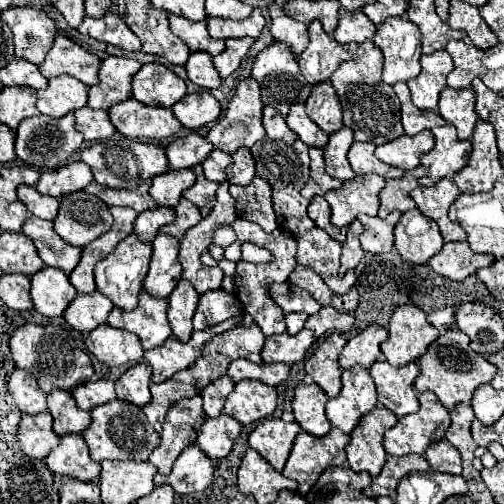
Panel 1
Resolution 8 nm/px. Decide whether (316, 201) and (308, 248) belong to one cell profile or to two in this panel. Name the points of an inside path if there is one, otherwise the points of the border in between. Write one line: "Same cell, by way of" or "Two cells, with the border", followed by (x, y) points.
Two cells, with the border (314, 225), (322, 228), (331, 238), (342, 243)

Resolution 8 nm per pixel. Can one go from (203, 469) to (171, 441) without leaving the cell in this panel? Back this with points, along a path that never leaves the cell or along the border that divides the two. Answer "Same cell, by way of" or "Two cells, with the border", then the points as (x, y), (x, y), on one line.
Two cells, with the border (158, 473), (170, 474), (175, 460), (181, 455), (181, 452), (195, 442)

